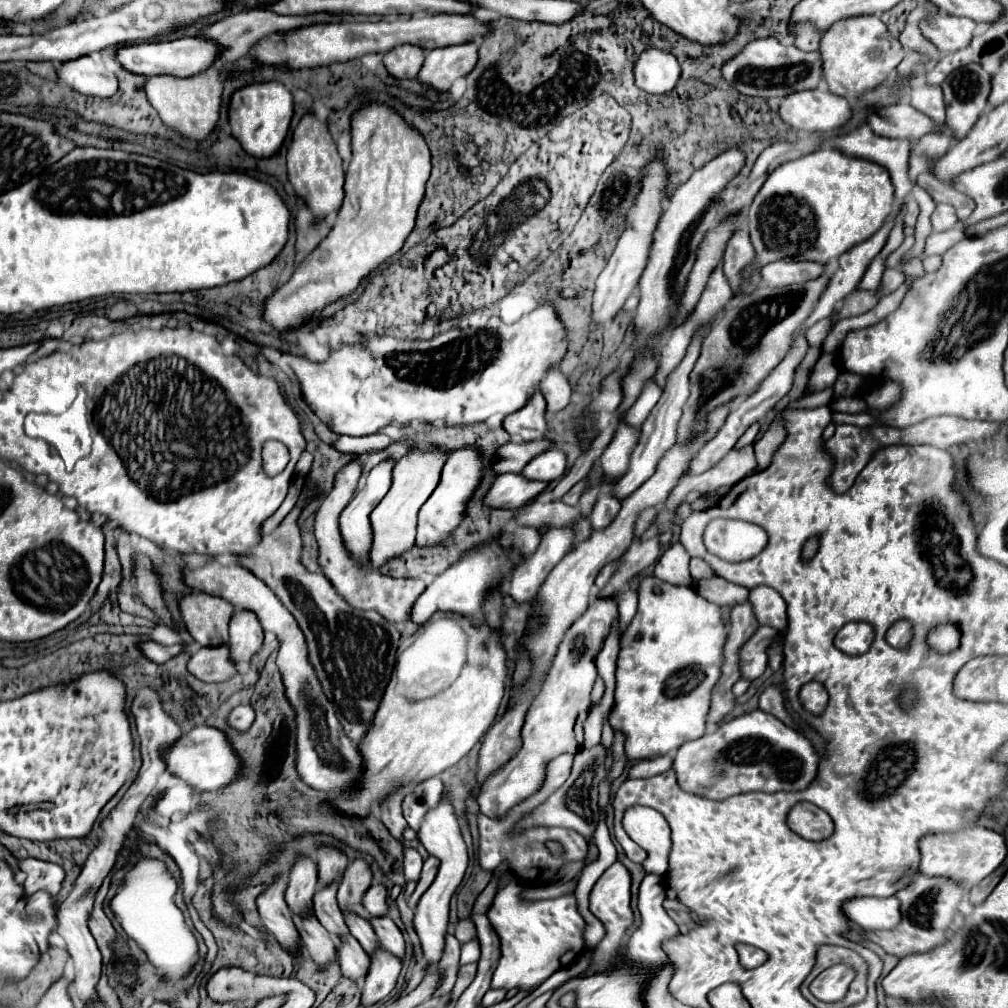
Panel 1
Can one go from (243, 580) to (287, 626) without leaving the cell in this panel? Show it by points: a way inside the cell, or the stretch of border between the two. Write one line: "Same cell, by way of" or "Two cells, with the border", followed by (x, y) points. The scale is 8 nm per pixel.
Same cell, by way of (268, 602)

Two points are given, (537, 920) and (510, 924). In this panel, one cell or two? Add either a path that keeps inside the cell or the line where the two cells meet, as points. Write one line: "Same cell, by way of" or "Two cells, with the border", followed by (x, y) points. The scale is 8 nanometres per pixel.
Same cell, by way of (524, 917)

